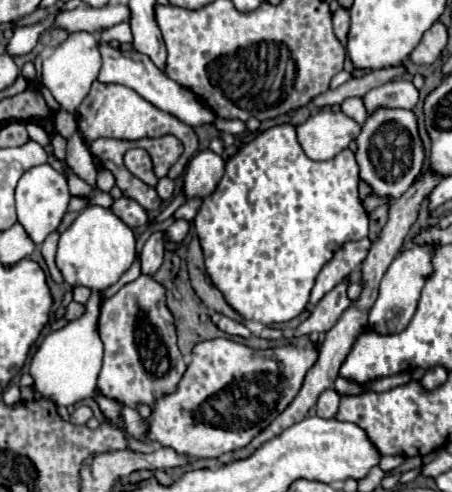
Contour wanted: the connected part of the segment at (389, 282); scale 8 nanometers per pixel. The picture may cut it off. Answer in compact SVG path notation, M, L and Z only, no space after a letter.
M416 244L414 248L404 250L402 254L398 254L394 258L394 262L388 266L388 270L386 270L382 282L380 282L378 300L374 302L374 306L370 310L370 316L368 316L370 328L374 332L398 334L408 326L408 322L412 320L412 316L416 312L416 304L420 300L422 286L426 284L428 276L432 274L432 252L436 252L434 246Z

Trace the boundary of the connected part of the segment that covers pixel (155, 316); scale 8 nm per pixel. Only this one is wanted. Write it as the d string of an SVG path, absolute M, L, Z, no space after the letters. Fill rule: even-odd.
M140 276L138 280L126 284L110 300L102 304L98 332L104 342L104 362L98 374L98 388L104 396L120 404L126 404L130 408L138 408L140 404L152 406L160 396L172 394L176 390L176 384L180 382L180 376L184 376L188 366L176 346L174 318L166 308L164 288L158 282L154 282L150 276Z

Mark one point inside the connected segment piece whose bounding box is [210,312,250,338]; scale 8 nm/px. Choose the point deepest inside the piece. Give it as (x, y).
(226, 324)

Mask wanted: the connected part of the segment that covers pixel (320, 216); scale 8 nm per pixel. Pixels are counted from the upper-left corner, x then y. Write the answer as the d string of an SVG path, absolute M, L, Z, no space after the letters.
M282 124L282 126L274 126L270 130L266 130L264 134L260 134L258 138L254 138L250 144L246 144L242 150L238 150L238 154L234 154L228 162L226 162L226 174L222 176L218 188L204 198L196 218L194 218L194 228L204 252L204 260L206 260L206 272L212 280L212 284L222 292L222 296L226 298L226 302L244 318L244 320L256 320L262 324L274 324L274 322L288 322L292 318L296 318L308 304L310 298L310 290L314 286L314 280L318 276L318 272L322 270L322 266L334 256L334 252L350 240L362 240L368 236L368 214L364 210L362 200L358 198L358 182L360 182L360 174L358 174L358 162L354 158L354 154L350 150L342 150L336 158L326 160L326 162L314 162L310 158L304 156L304 150L300 148L300 144L296 142L296 128L290 124Z

